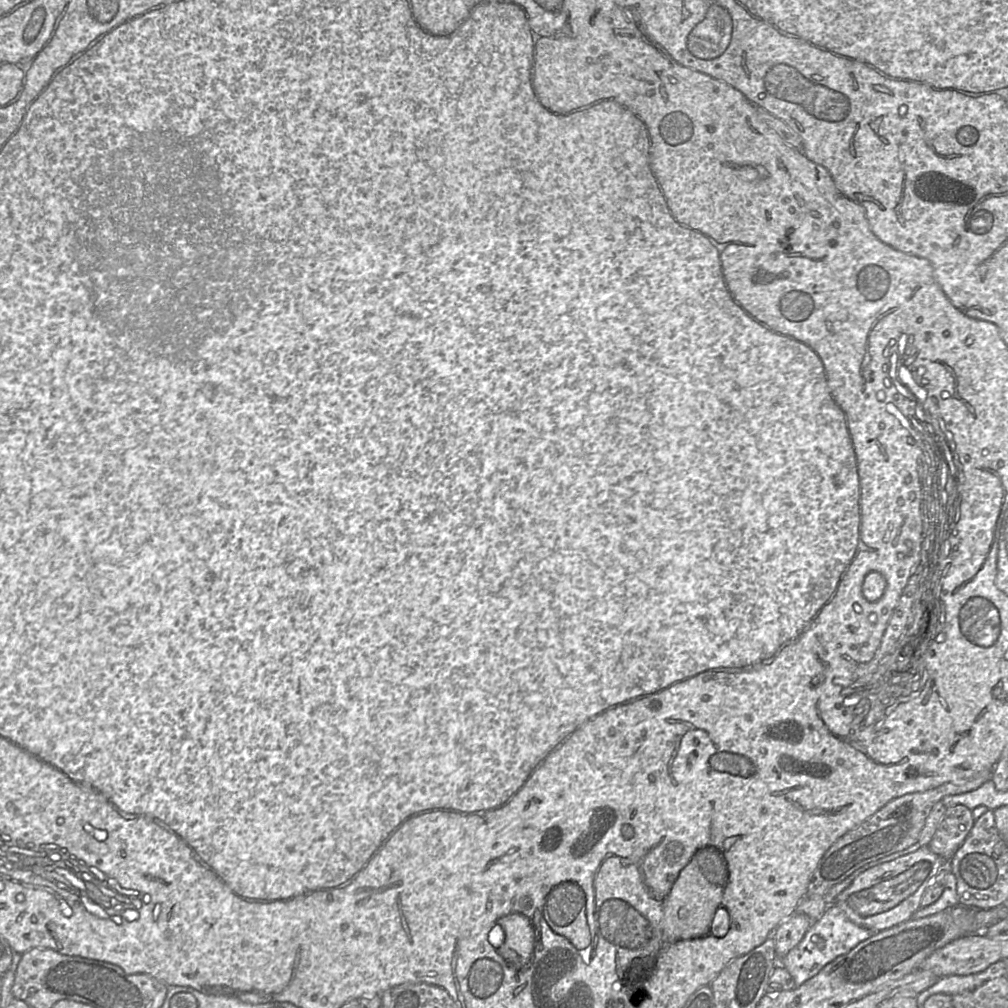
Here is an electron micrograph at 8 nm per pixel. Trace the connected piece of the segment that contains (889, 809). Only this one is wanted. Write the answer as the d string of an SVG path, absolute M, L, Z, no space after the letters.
M985 770L963 782L946 783L924 792L905 794L889 801L856 828L840 837L823 855L808 884L806 896L824 896L860 867L904 850L918 842L932 807L946 796L979 788L990 780L993 770Z

